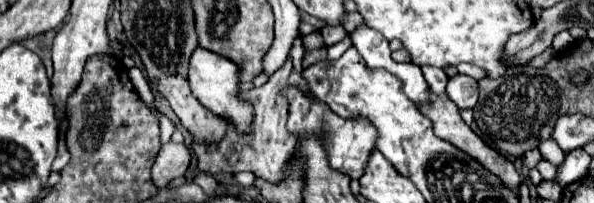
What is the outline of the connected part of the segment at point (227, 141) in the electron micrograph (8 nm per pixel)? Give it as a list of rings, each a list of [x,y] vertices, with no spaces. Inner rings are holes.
[[[298,35],[292,49],[290,49],[286,63],[270,77],[270,81],[258,89],[242,93],[242,95],[250,95],[250,99],[254,99],[254,103],[258,103],[258,115],[254,119],[254,139],[242,139],[240,135],[234,135],[234,131],[228,129],[226,137],[222,139],[222,143],[218,143],[218,147],[202,147],[202,145],[194,143],[194,153],[198,157],[198,167],[202,171],[206,171],[210,175],[216,175],[216,173],[236,175],[240,171],[252,171],[254,175],[262,177],[268,183],[280,183],[286,177],[284,171],[286,171],[286,165],[294,157],[294,147],[296,147],[294,143],[296,143],[298,135],[292,135],[286,129],[288,99],[284,95],[284,89],[298,87],[306,97],[314,97],[306,79],[302,77],[304,55],[306,55],[306,47],[302,43],[302,35]]]

